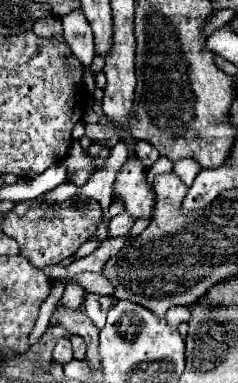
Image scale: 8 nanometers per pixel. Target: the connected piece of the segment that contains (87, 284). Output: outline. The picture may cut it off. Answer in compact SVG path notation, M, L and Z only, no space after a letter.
M82 272L80 276L74 278L84 290L98 294L98 296L112 296L114 288L112 284L102 276L102 274L94 274L94 272Z

